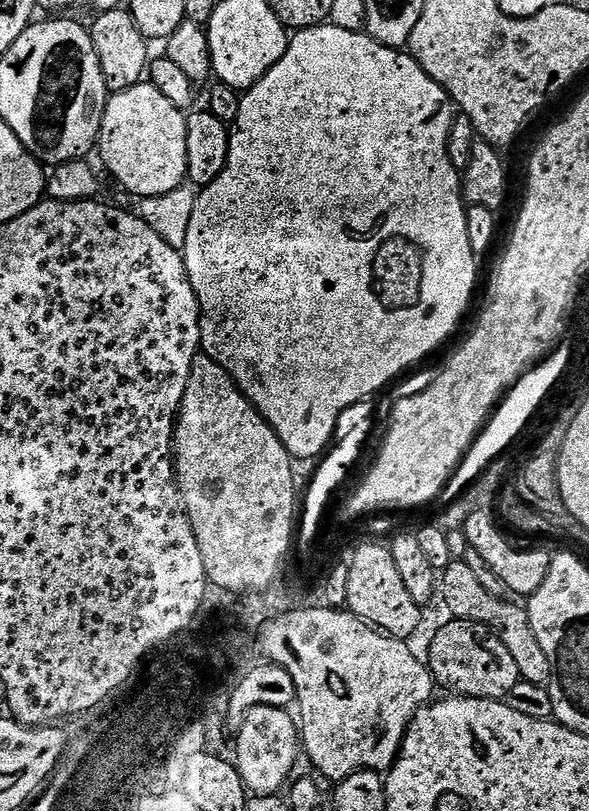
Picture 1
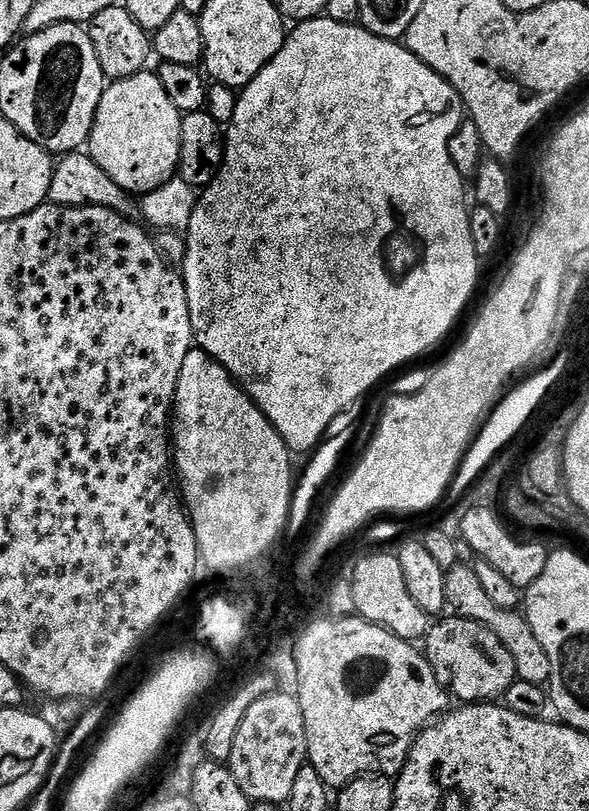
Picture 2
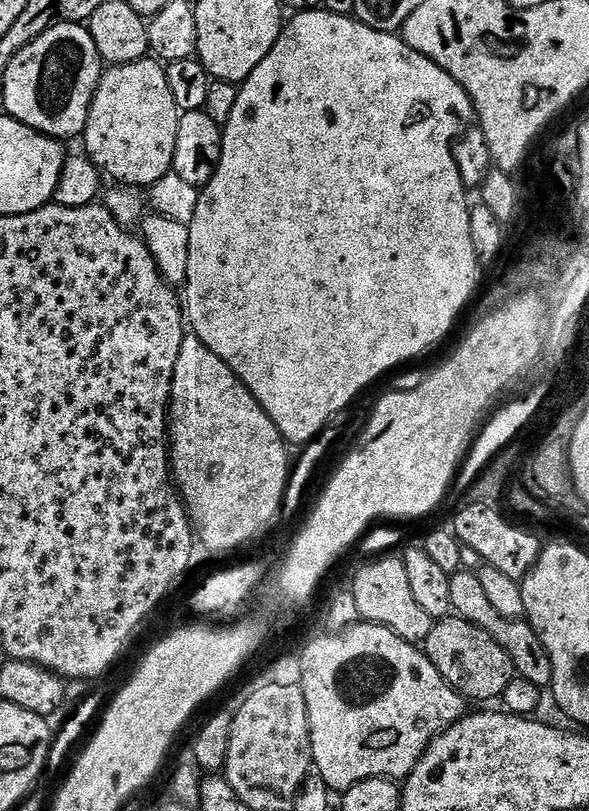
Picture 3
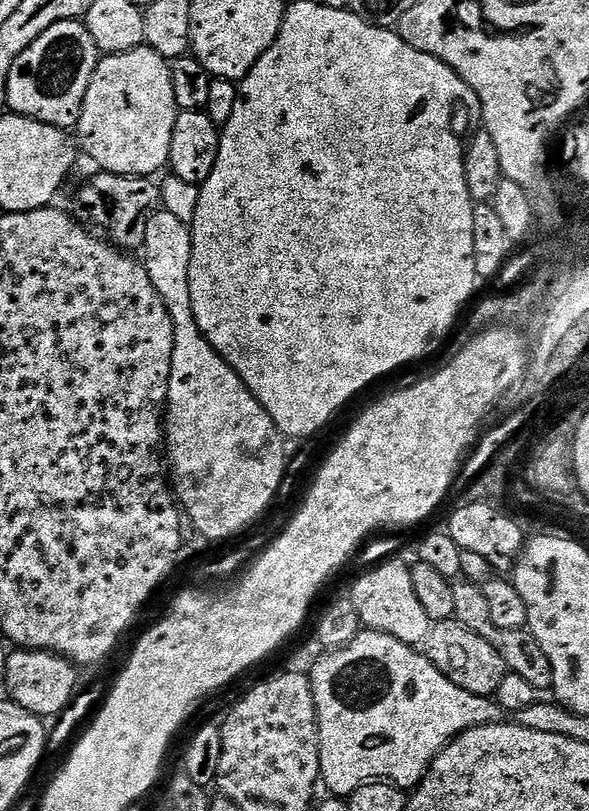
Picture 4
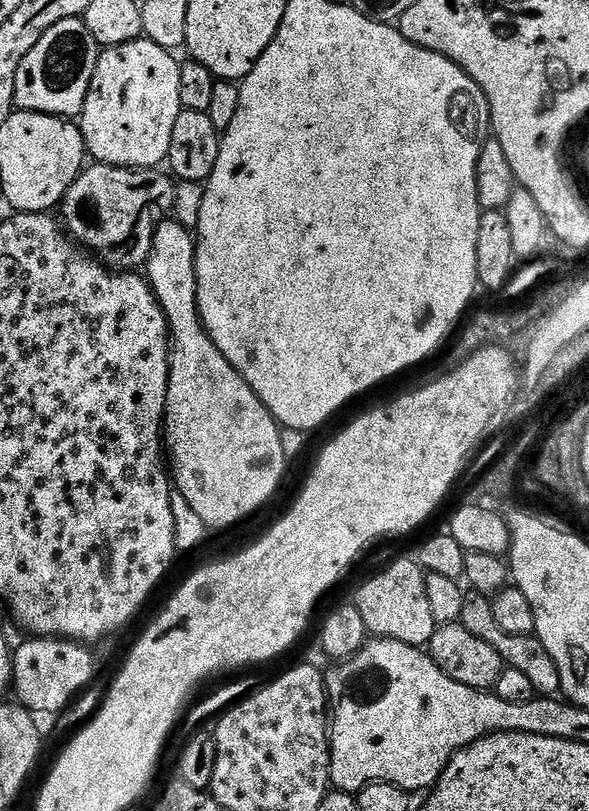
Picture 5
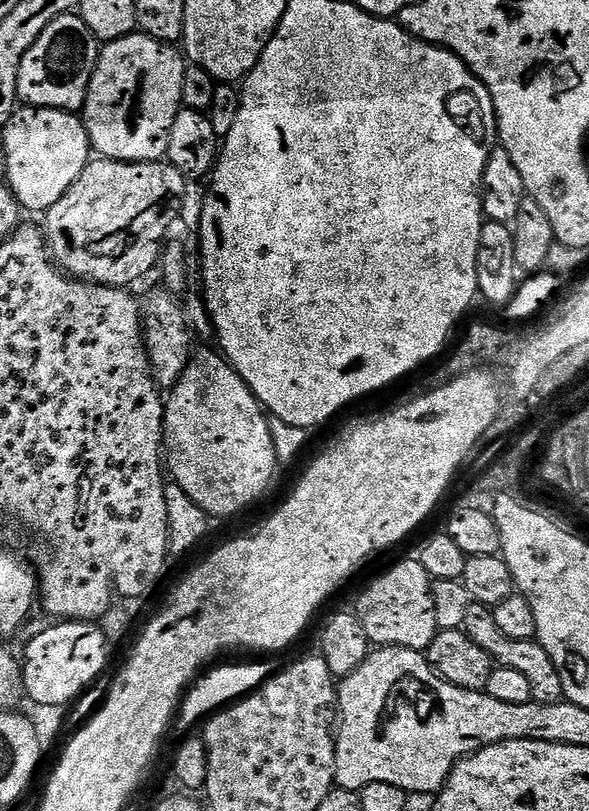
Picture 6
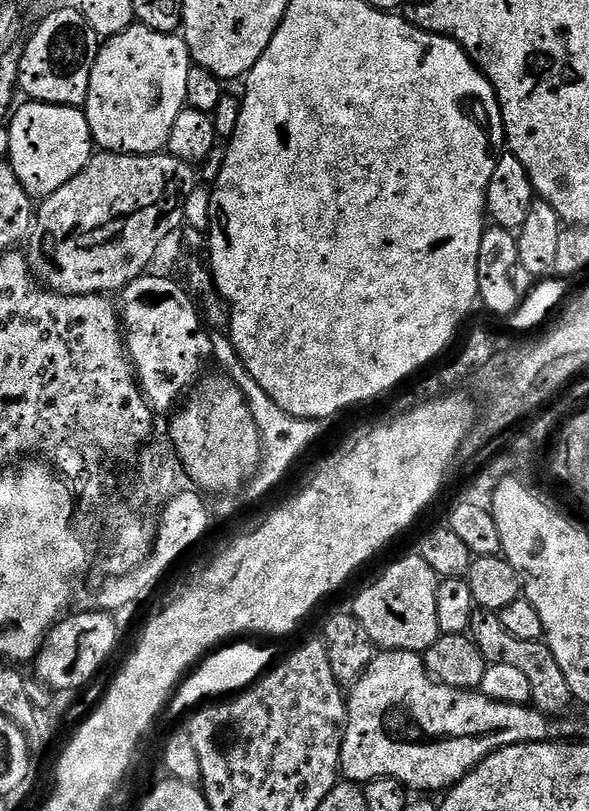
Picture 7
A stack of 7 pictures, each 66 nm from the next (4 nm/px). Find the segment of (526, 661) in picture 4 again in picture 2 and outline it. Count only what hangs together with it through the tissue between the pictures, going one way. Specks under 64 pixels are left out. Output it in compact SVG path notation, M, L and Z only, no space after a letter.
M455 564L453 568L446 571L446 602L448 608L453 613L462 618L470 618L482 626L489 628L494 634L498 634L498 639L502 641L502 646L510 650L514 658L516 667L516 679L522 682L530 682L541 686L547 685L552 678L552 667L550 658L546 654L546 646L538 642L534 630L530 630L528 617L519 611L511 612L502 610L486 594L482 582L478 582L478 574L474 574L471 564Z

